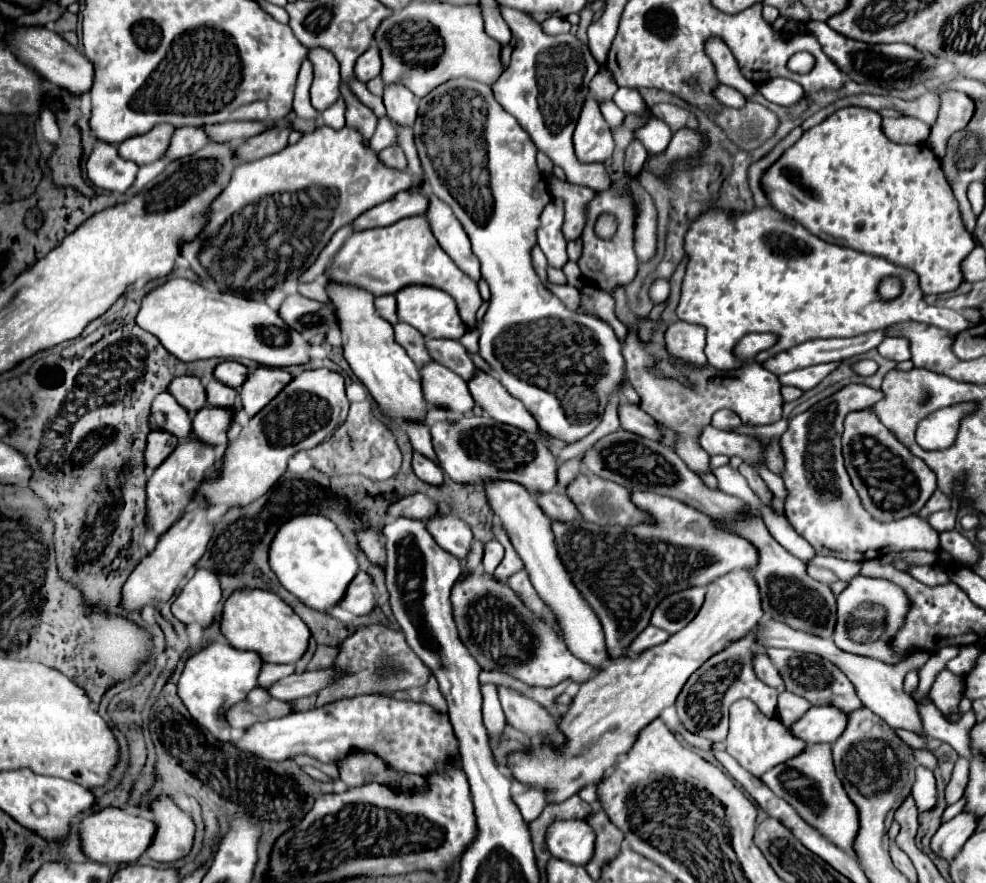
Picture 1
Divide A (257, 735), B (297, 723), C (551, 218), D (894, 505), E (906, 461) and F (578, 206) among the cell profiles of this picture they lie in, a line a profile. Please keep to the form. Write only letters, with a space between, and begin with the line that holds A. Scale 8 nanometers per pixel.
A B
C
D E
F

